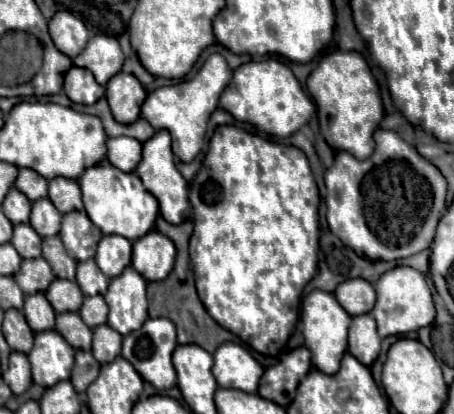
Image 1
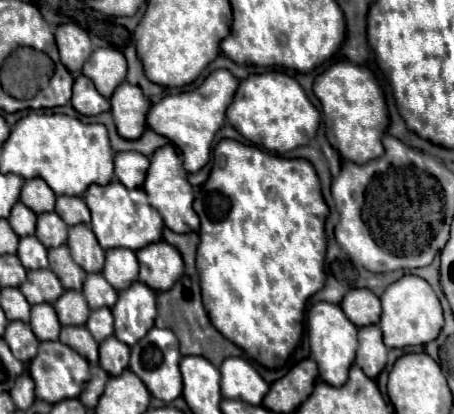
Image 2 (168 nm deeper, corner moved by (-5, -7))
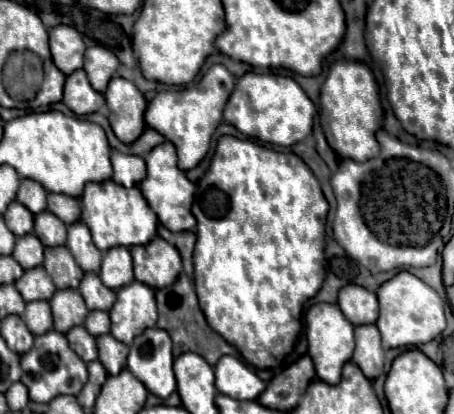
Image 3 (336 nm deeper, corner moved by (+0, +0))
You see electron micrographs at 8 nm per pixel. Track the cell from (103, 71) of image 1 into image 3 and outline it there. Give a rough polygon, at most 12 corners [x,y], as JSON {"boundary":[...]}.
{"boundary":[[102,45],[88,47],[84,71],[104,93],[118,69],[118,57]]}

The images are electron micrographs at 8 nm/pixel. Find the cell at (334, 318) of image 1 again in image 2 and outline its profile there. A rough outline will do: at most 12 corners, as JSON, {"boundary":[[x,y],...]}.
{"boundary":[[337,304],[309,310],[311,358],[321,378],[343,386],[357,328]]}

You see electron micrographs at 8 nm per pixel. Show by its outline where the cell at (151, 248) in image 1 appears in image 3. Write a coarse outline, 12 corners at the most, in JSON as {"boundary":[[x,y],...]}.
{"boundary":[[162,237],[130,247],[136,281],[172,285],[182,271],[178,249]]}

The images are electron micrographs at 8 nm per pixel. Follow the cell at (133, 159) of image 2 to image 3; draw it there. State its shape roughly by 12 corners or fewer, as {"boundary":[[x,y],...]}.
{"boundary":[[112,151],[112,179],[136,187],[146,177],[140,155]]}

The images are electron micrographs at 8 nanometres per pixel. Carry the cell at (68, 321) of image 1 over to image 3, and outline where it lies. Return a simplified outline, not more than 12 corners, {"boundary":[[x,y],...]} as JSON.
{"boundary":[[82,327],[66,333],[82,361],[96,359],[96,339]]}

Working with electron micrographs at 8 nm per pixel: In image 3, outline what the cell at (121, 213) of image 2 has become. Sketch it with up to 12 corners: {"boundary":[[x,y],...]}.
{"boundary":[[88,183],[82,219],[100,251],[144,245],[158,217],[138,187]]}

